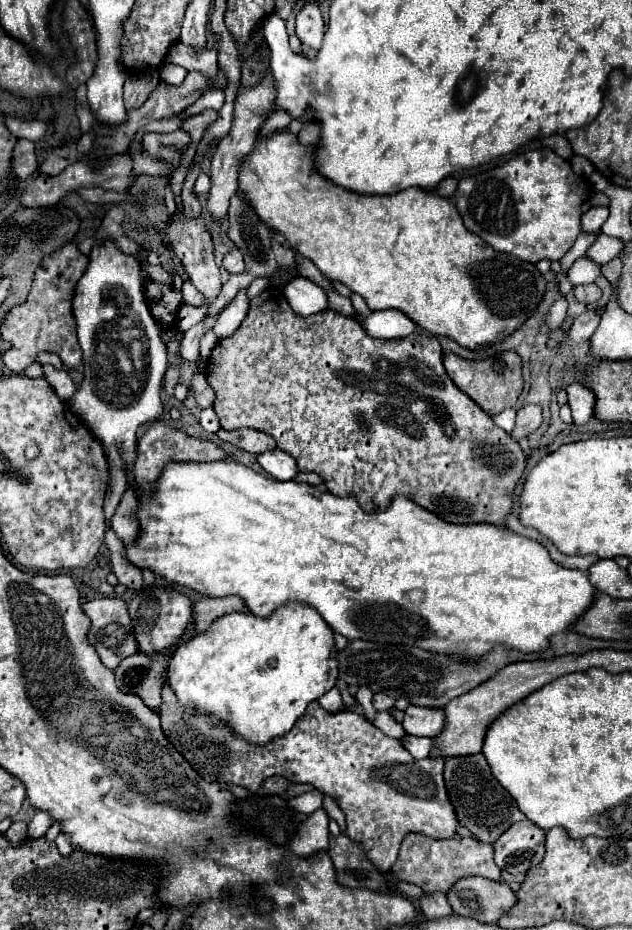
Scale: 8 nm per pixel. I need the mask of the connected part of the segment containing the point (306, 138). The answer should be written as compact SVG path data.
M312 122L299 133L299 141L303 145L315 145L319 141L319 133L321 133L321 125L318 122Z

